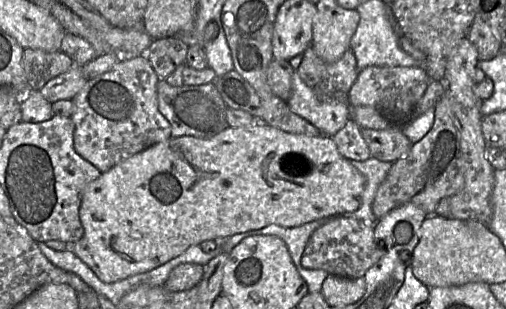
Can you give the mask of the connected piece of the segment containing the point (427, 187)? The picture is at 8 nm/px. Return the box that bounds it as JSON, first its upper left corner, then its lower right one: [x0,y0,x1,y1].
[372,96,463,221]

